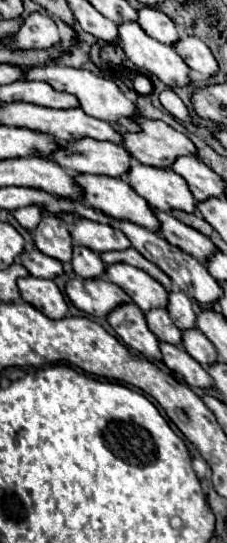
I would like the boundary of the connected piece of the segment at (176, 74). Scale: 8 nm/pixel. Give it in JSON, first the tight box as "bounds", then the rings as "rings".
{"bounds":[118,21,188,87],"rings":[[[136,21],[120,23],[118,37],[126,57],[136,67],[156,75],[166,87],[180,87],[188,83],[188,65],[174,47],[148,37]]]}

